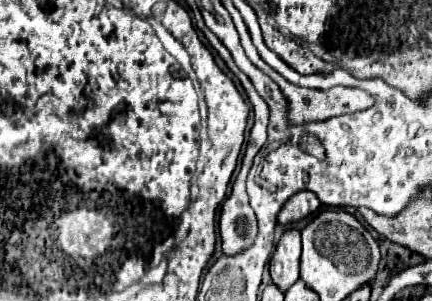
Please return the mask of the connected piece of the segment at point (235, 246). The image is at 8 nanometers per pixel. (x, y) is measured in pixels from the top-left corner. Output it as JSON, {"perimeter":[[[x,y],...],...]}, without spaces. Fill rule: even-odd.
{"perimeter":[[[259,150],[245,152],[241,172],[233,184],[231,196],[223,202],[219,234],[223,240],[223,254],[227,254],[227,256],[237,256],[239,252],[251,248],[257,238],[257,218],[249,204],[249,196],[245,192],[245,178],[249,174],[249,168],[251,168],[257,152]]]}

